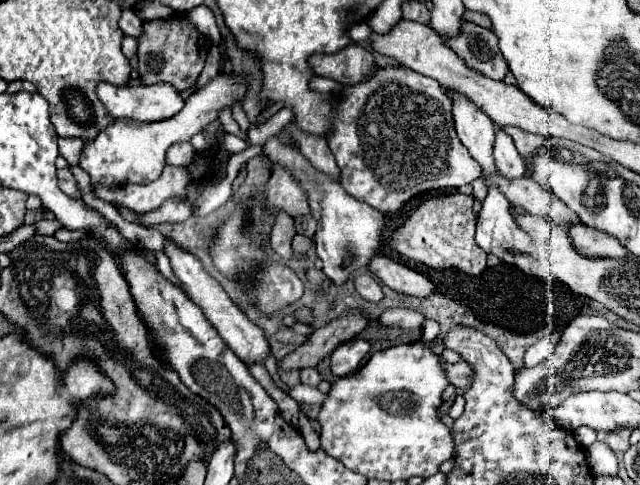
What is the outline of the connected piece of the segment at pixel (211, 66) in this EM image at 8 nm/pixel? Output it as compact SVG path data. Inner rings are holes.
M212 48L210 54L208 54L208 58L206 58L206 66L204 66L202 74L198 76L198 84L196 86L202 88L208 80L212 80L218 74L218 70L220 70L220 52L216 48Z

